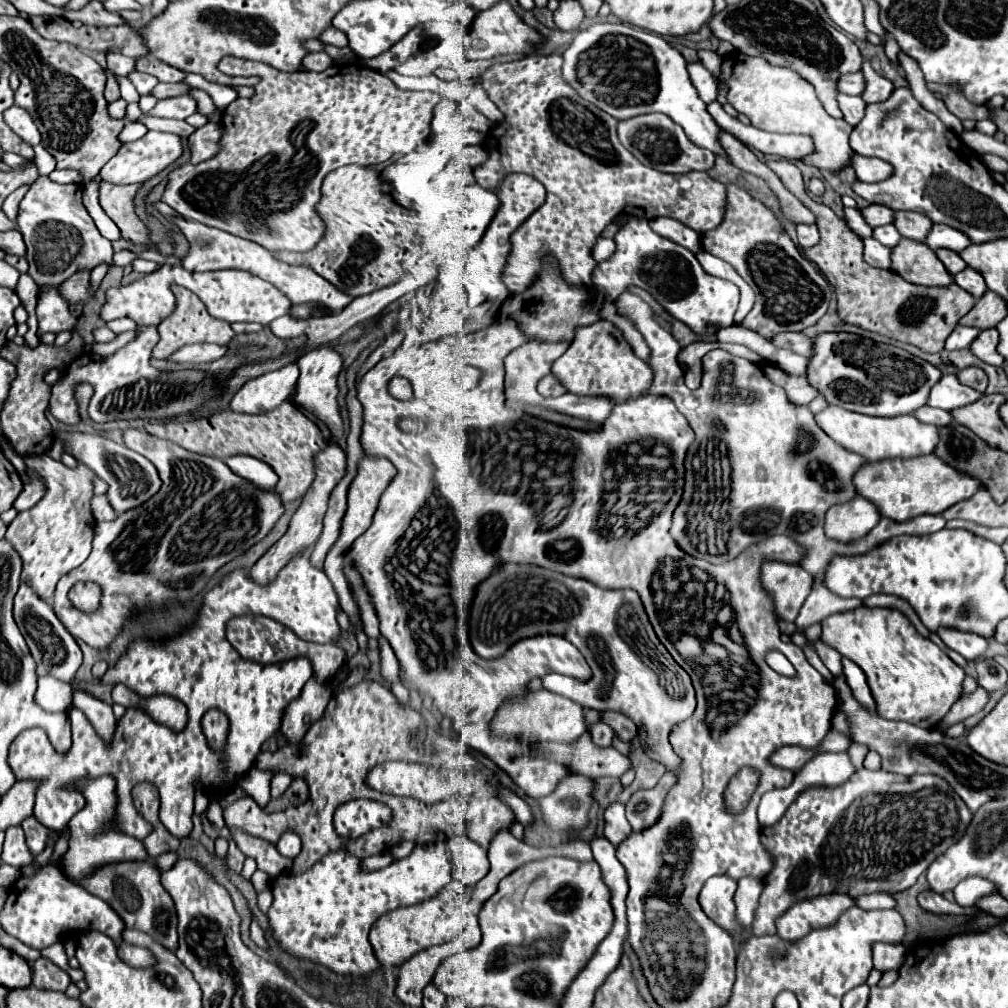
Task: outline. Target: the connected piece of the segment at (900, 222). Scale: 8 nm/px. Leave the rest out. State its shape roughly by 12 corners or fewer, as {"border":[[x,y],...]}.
{"border":[[895,211],[901,237],[925,241],[933,225],[921,213]]}

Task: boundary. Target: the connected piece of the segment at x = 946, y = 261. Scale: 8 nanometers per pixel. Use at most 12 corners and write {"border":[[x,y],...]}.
{"border":[[937,249],[935,255],[949,275],[965,269],[955,251]]}

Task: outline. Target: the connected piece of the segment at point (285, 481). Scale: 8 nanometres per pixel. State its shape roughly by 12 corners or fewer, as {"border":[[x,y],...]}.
{"border":[[293,401],[229,409],[147,433],[215,459],[249,455],[279,475],[284,504],[305,497],[329,429]]}

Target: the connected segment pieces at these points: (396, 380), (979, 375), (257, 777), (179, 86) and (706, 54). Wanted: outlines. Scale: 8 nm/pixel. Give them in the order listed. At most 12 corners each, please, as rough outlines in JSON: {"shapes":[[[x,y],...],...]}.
{"shapes":[[[393,377],[387,387],[395,399],[411,399],[413,387],[405,377]],[[977,367],[961,369],[957,379],[983,393],[987,377]],[[251,767],[239,786],[264,808],[271,799],[271,771]],[[159,83],[151,93],[157,99],[185,95],[185,83]],[[707,49],[697,51],[699,61],[717,77],[721,57]]]}

